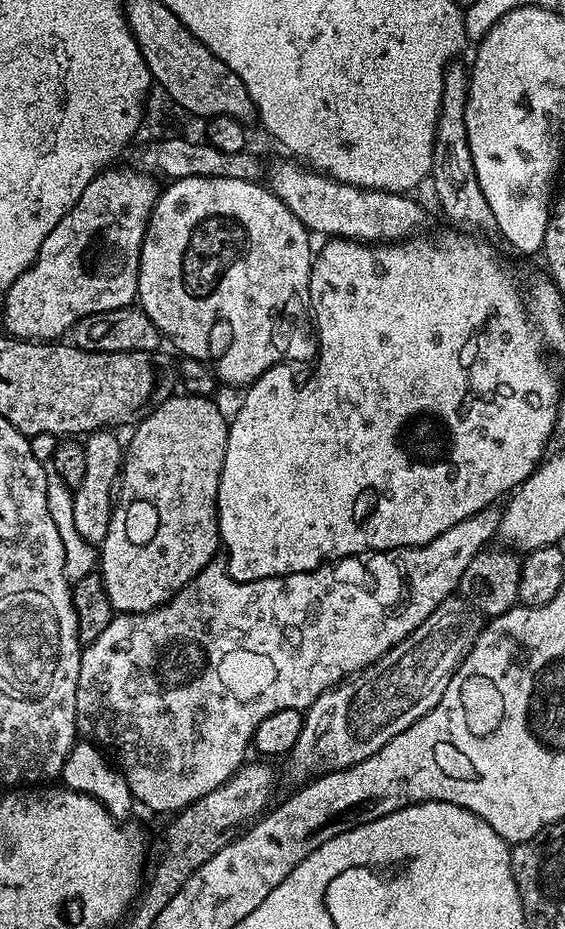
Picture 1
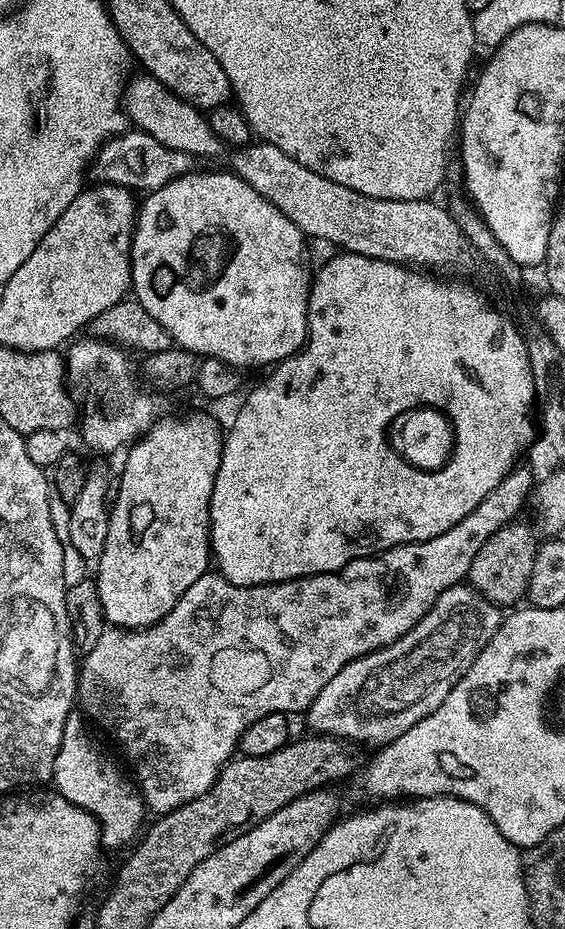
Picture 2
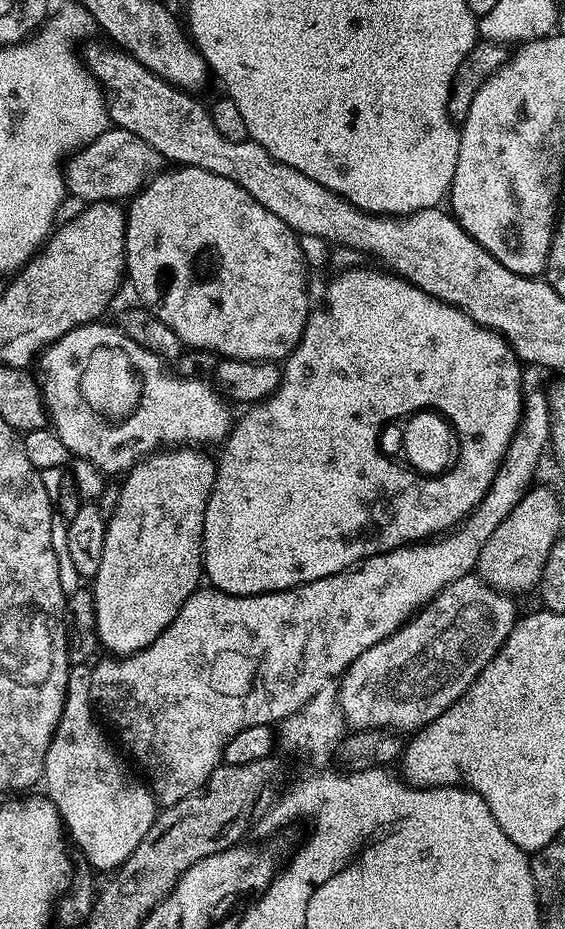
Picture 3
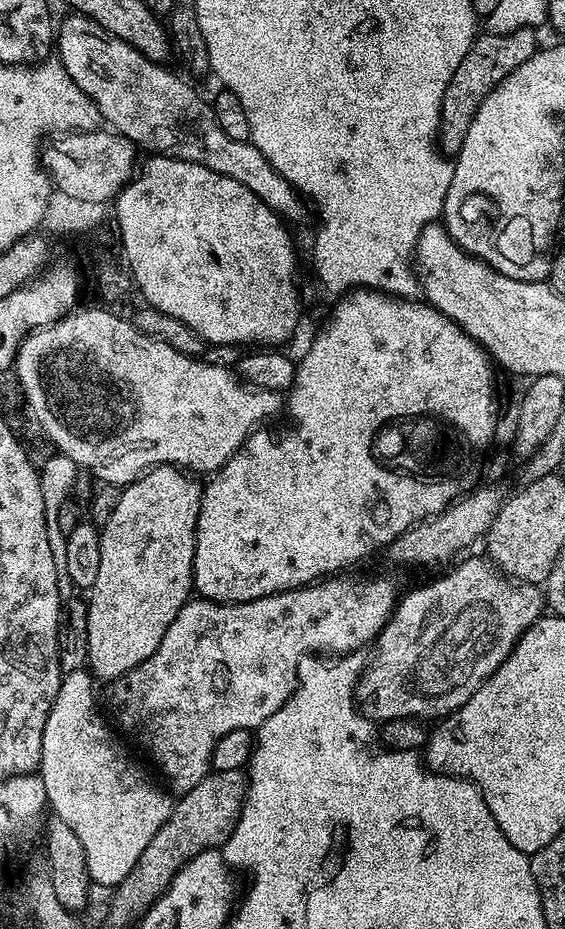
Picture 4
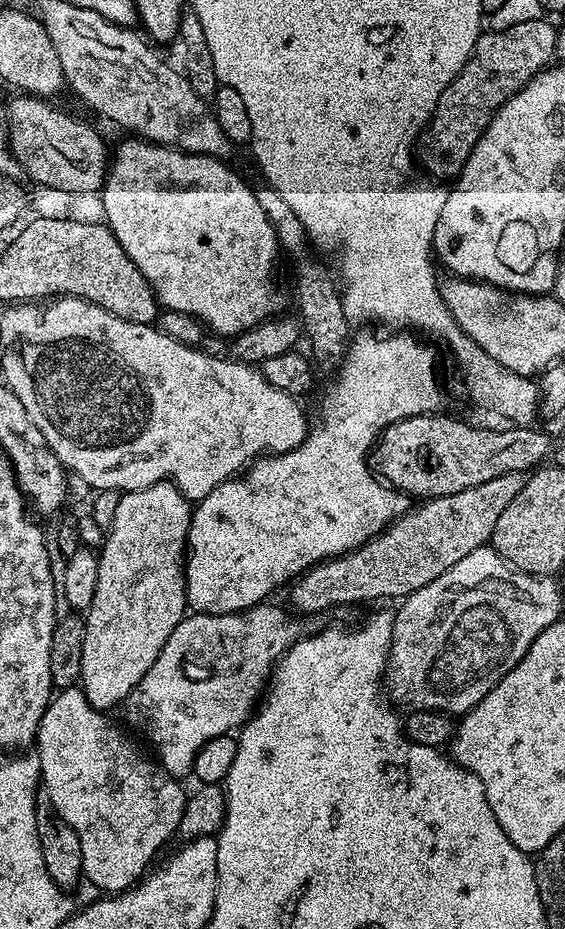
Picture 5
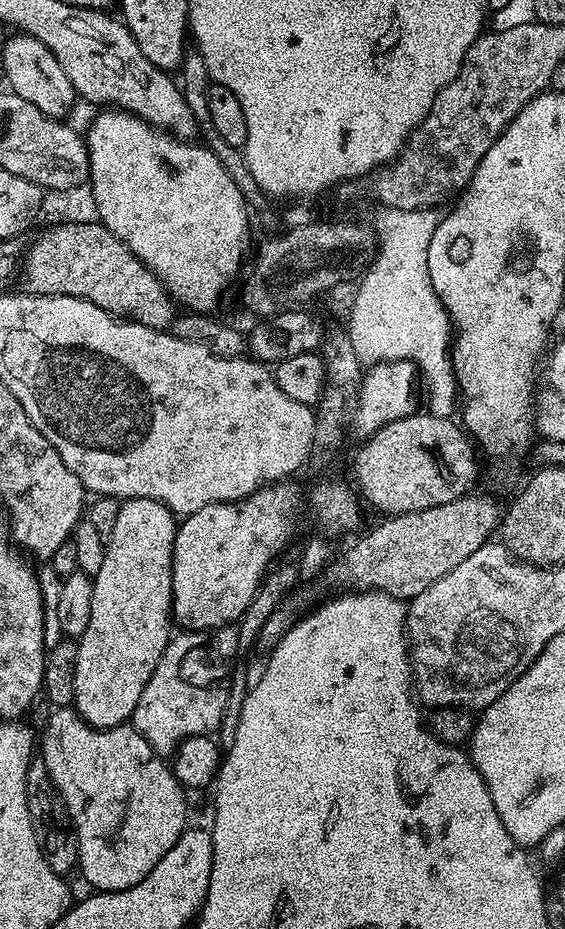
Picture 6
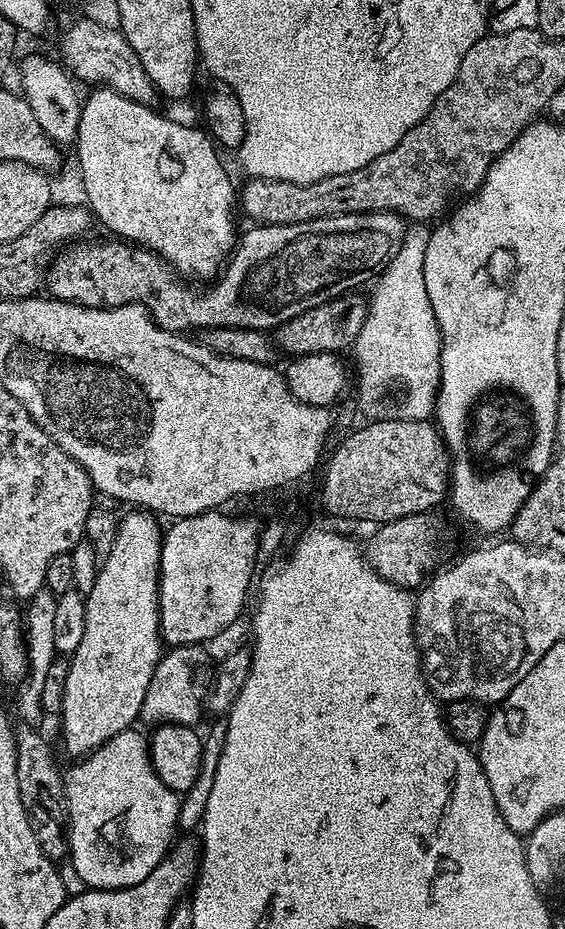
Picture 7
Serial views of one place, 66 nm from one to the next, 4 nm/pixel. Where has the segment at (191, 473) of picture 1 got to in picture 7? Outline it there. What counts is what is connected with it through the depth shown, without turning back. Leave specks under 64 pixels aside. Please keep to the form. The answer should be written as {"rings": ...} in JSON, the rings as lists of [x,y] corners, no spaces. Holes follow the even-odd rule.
{"rings":[[[128,510],[125,516],[122,516],[118,526],[118,534],[114,538],[114,546],[110,546],[110,554],[103,557],[100,573],[96,576],[96,581],[92,584],[92,589],[86,592],[86,631],[82,634],[82,642],[78,645],[78,650],[71,653],[68,660],[68,673],[66,674],[66,690],[62,698],[62,706],[58,713],[60,728],[64,731],[64,748],[72,758],[83,758],[88,753],[93,752],[98,746],[105,744],[114,734],[122,734],[133,727],[135,720],[141,719],[140,711],[142,702],[146,698],[146,690],[154,678],[154,670],[158,666],[162,655],[162,641],[160,639],[160,551],[164,545],[162,539],[162,524],[153,513],[147,510]]]}

